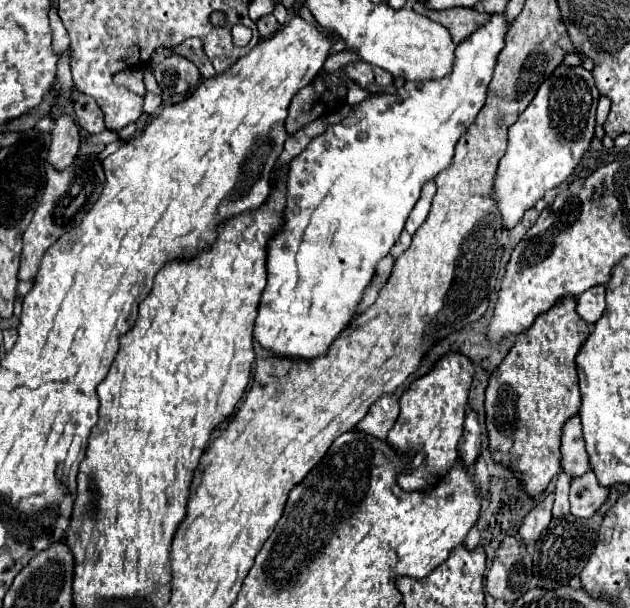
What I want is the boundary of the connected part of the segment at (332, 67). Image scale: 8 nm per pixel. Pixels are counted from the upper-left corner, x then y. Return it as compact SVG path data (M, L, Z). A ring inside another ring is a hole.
M340 51L340 53L332 53L330 57L328 57L328 61L324 63L324 67L322 67L322 71L336 71L336 69L340 69L340 67L344 67L344 65L348 65L348 63L354 63L354 61L358 61L358 55L356 55L356 51Z

